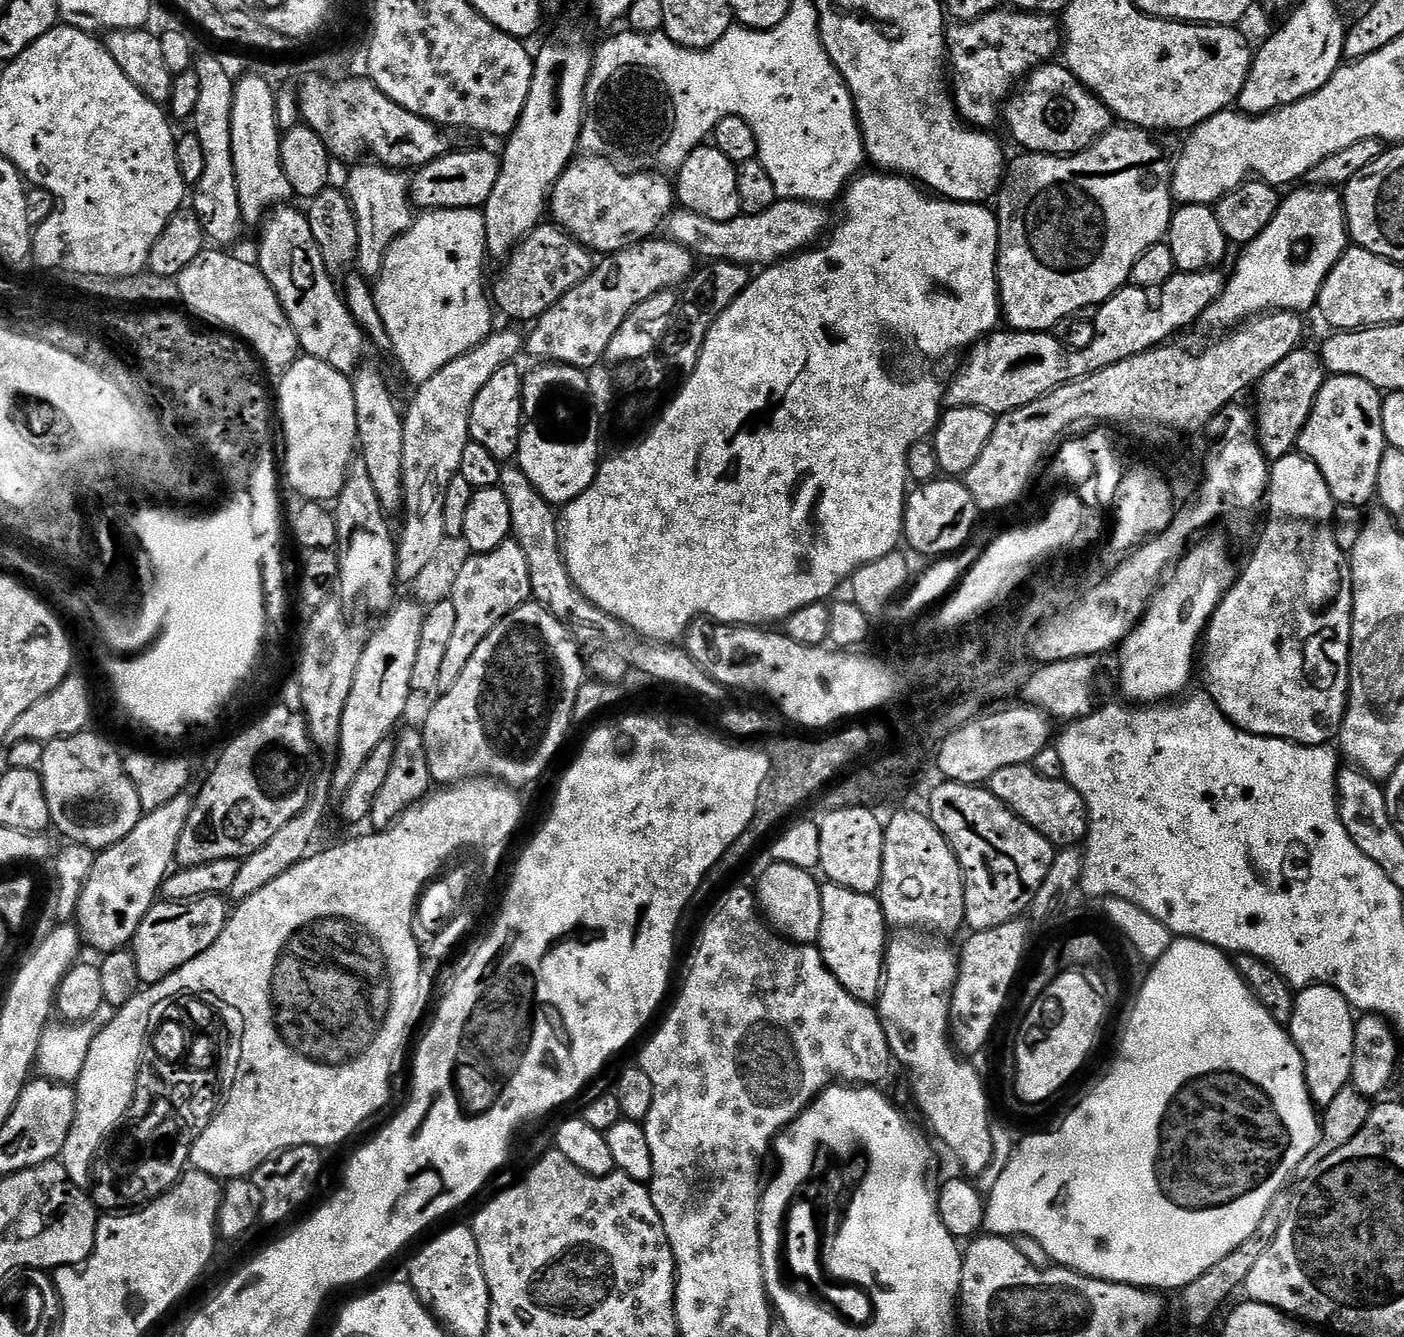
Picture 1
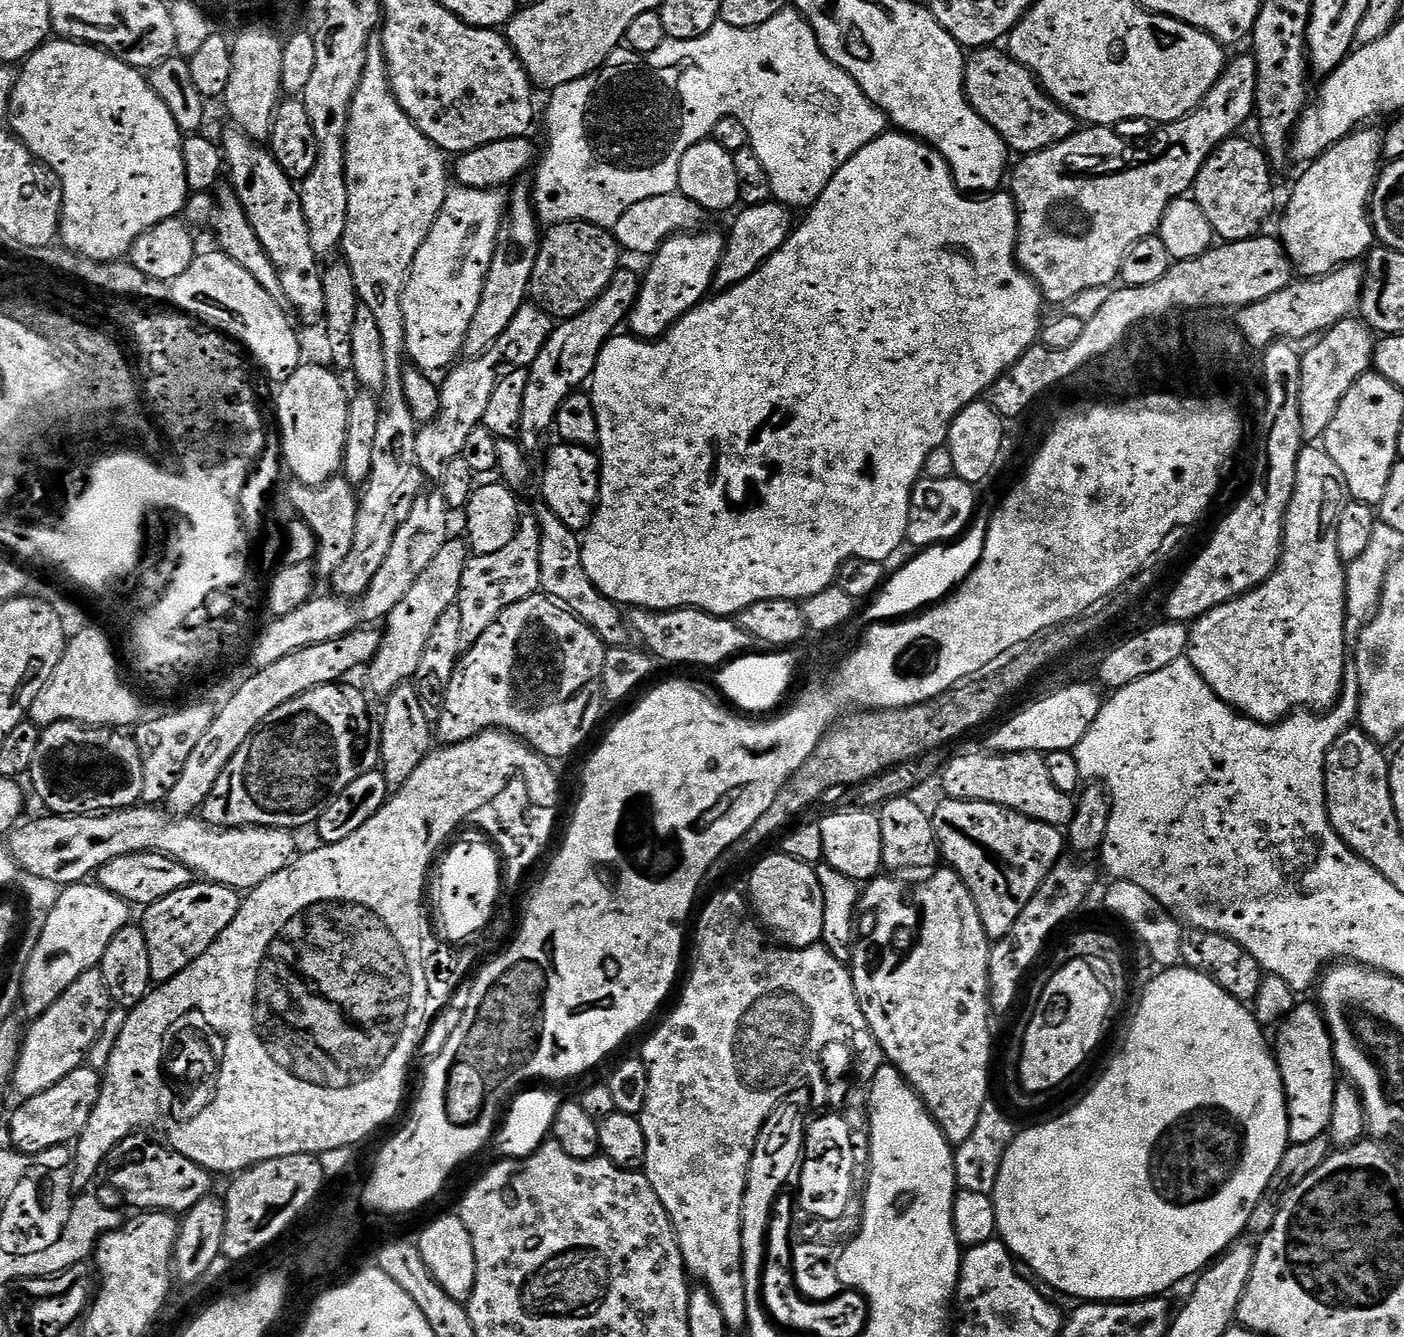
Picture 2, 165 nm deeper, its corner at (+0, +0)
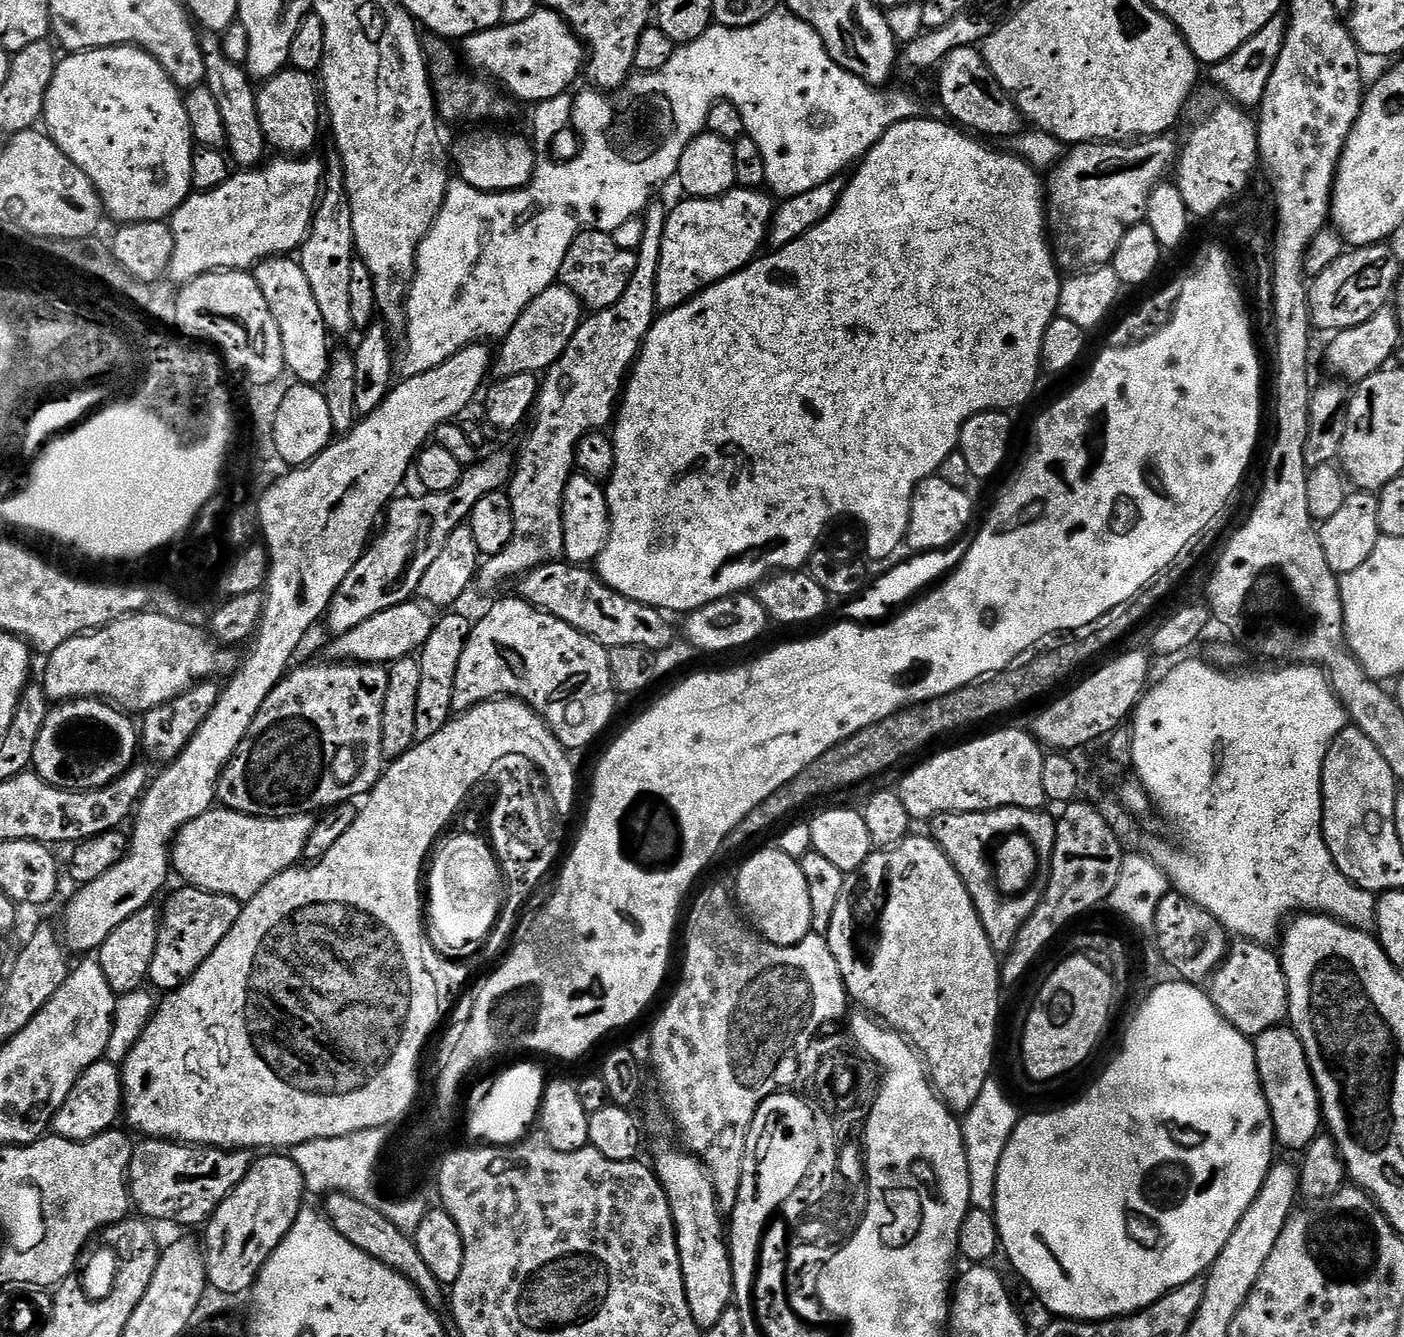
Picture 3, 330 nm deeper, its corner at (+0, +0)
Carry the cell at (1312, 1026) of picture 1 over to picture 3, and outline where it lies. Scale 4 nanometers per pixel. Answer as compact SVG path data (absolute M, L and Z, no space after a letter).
M1291 1027L1271 1028L1255 1037L1256 1065L1260 1075L1260 1085L1266 1102L1270 1106L1272 1125L1276 1131L1276 1144L1289 1148L1295 1154L1303 1153L1315 1136L1322 1132L1320 1095L1306 1058L1306 1050Z

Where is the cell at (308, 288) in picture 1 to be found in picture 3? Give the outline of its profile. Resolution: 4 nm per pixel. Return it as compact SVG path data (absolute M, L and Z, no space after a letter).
M208 34L203 37L202 51L206 66L204 84L210 90L210 94L214 94L218 114L222 114L222 126L226 128L224 142L227 155L231 163L240 164L236 166L241 169L255 168L265 159L264 152L269 151L266 138L262 134L262 122L258 122L257 89L247 71L241 65L230 62L224 52L220 51L220 41L215 35Z

